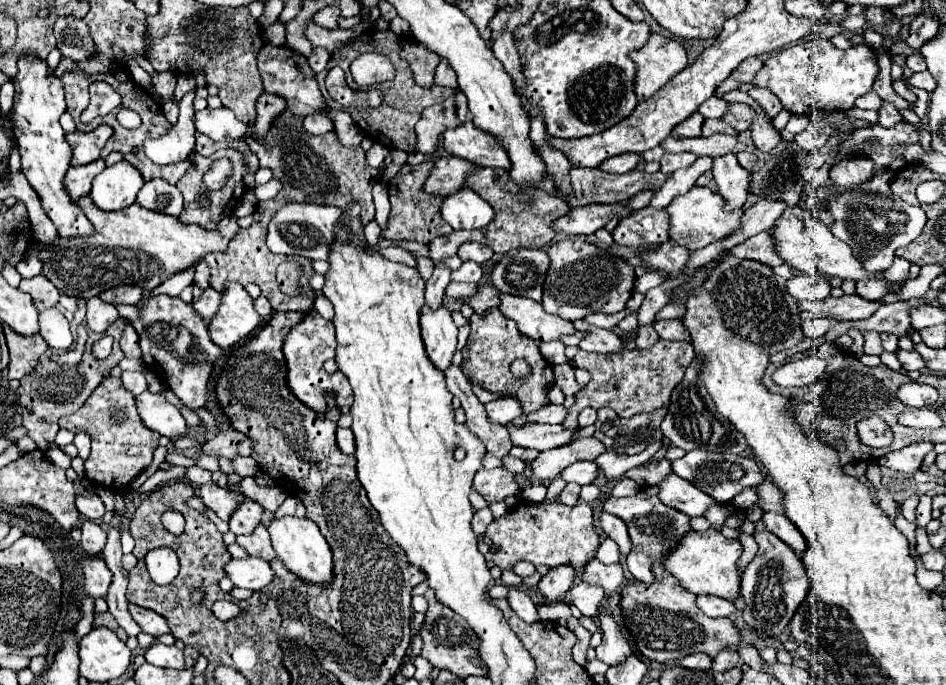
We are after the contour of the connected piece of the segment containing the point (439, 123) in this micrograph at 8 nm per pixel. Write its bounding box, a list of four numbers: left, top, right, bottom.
[416,91,468,153]

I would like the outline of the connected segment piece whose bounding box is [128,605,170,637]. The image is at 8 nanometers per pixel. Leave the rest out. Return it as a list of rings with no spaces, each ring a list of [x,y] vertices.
[[[128,605],[128,611],[132,615],[132,619],[140,625],[142,633],[148,633],[152,637],[158,637],[158,635],[164,635],[164,633],[170,633],[168,629],[168,623],[162,615],[150,611],[150,609],[144,609],[144,607],[138,607],[138,605]]]

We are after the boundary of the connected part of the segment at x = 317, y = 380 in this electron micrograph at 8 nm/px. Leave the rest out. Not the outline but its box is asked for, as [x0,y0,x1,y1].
[282,311,352,413]

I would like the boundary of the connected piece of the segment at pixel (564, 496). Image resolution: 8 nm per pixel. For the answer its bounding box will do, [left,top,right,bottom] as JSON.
[560,483,580,507]

